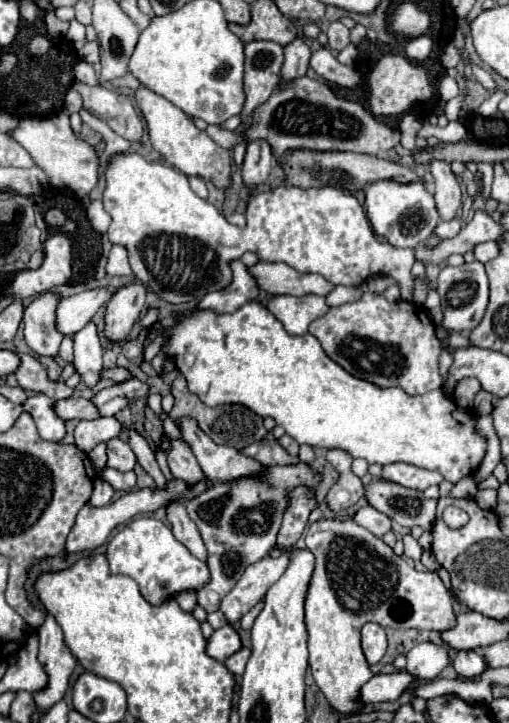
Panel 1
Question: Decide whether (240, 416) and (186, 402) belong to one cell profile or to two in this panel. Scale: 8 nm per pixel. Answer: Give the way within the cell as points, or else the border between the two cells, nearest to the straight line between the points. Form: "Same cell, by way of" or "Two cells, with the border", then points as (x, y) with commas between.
Same cell, by way of (228, 415)

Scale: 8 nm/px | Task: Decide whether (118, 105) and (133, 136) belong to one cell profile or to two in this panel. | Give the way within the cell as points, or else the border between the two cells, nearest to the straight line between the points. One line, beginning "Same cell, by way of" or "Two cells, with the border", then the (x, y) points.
Same cell, by way of (131, 124)

